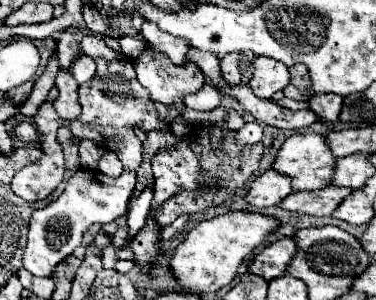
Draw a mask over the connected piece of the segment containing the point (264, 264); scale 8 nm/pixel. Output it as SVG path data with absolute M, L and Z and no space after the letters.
M282 238L278 242L272 242L254 256L250 272L270 282L272 278L284 274L288 262L294 258L294 252L296 252L296 242L292 238Z

